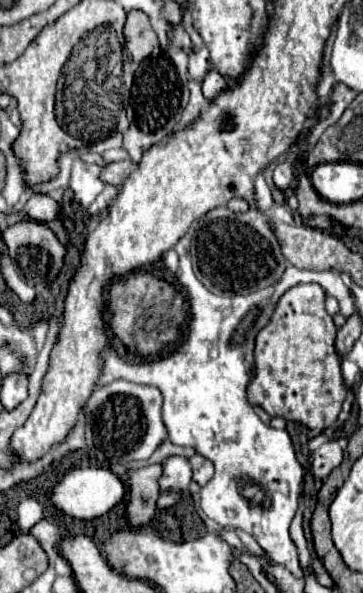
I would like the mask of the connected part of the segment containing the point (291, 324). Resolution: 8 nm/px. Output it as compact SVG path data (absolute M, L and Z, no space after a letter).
M299 284L283 294L271 322L255 340L255 376L249 386L251 404L259 404L271 416L301 422L311 430L331 426L345 400L347 388L341 376L341 360L335 354L335 324L325 310L325 292L315 284Z

